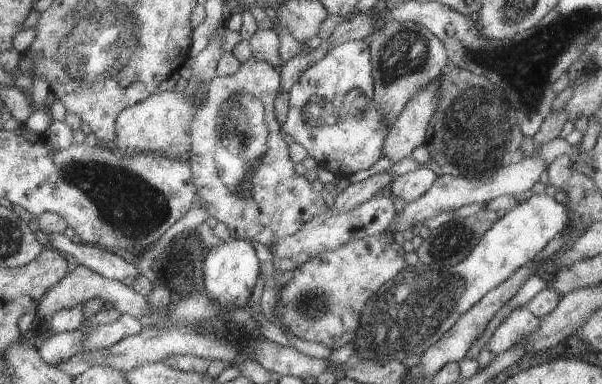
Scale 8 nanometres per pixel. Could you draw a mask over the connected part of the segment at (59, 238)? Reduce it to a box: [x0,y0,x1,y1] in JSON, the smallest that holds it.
[46,233,139,281]

